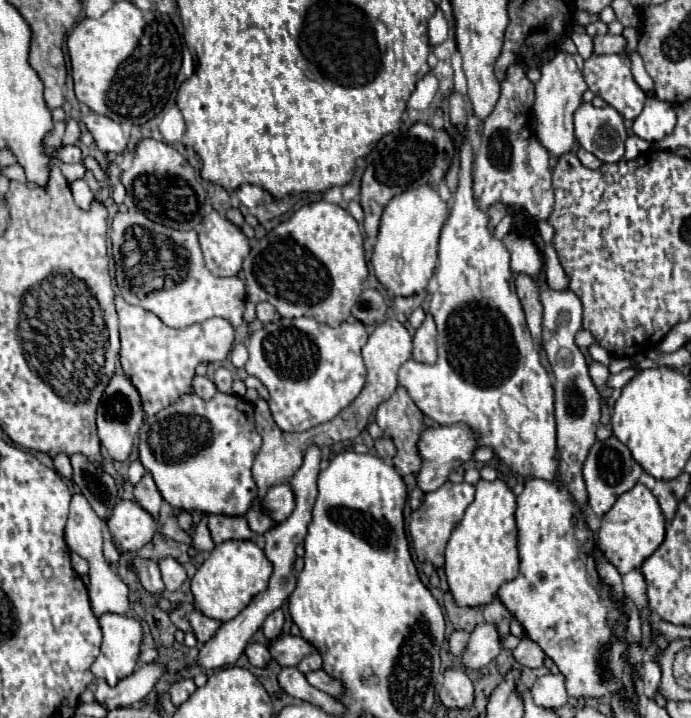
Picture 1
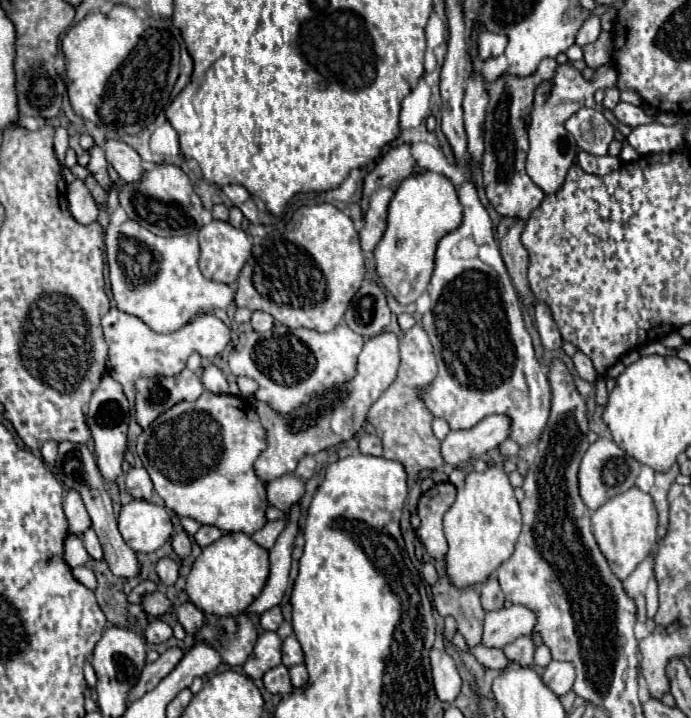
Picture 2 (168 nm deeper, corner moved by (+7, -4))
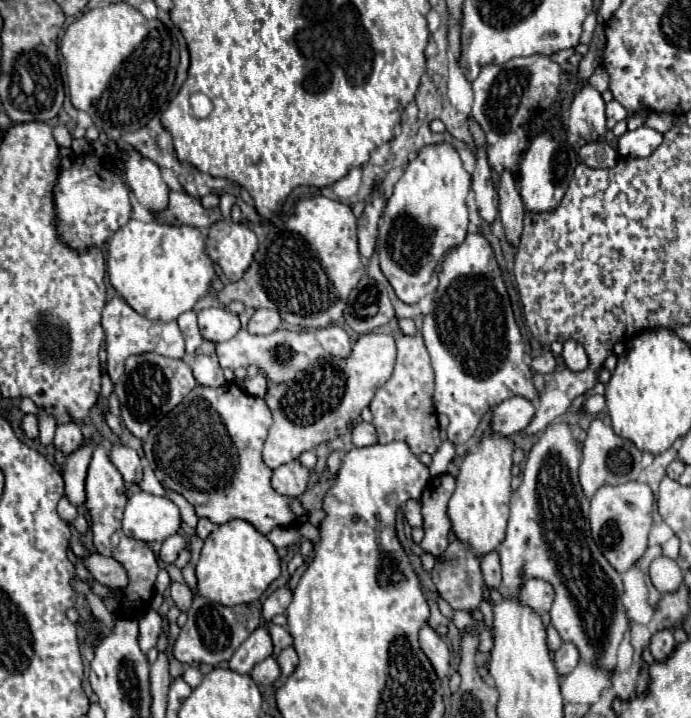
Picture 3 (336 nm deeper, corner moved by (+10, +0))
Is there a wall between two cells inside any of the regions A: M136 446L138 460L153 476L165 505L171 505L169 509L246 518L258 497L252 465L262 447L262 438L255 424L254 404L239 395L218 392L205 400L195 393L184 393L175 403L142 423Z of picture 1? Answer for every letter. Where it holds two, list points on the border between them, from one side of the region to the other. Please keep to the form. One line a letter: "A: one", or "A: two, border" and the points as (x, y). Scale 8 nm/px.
A: one

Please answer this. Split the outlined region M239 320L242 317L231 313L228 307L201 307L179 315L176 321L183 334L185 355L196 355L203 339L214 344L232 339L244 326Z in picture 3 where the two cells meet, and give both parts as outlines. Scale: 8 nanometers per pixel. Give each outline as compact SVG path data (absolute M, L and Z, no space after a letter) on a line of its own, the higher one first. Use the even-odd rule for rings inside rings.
M201 307L197 312L198 327L203 339L214 344L232 339L244 326L244 323L239 323L242 317L231 313L228 307Z
M197 309L186 311L176 320L183 334L185 355L187 356L189 353L191 353L190 356L196 355L199 346L202 345L201 342L203 342L203 336L198 327L197 314Z

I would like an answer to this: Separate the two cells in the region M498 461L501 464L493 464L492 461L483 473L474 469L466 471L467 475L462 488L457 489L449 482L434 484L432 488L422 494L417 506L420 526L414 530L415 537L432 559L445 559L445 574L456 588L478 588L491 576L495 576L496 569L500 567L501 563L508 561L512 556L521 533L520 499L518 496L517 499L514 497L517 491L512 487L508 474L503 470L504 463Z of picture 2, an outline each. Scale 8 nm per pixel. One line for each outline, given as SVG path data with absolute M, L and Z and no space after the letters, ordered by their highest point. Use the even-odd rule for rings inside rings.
M492 461L483 473L474 469L466 471L464 486L457 489L457 497L443 517L443 530L448 544L448 551L445 555L445 574L456 588L478 588L491 576L495 576L496 569L501 563L508 561L512 556L521 533L520 499L518 496L517 499L514 497L517 491L512 487L508 474L503 470L504 463L498 461L501 464L493 464Z
M449 482L434 484L420 497L417 514L420 526L414 530L423 549L434 560L445 559L448 551L443 517L457 497L457 488Z

